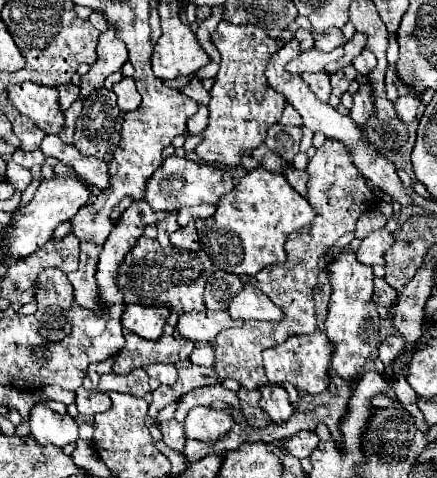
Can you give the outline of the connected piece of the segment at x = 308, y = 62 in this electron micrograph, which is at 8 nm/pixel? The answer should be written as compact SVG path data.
M337 47L332 52L324 53L319 49L309 49L305 53L299 53L297 57L293 57L289 63L287 63L287 71L289 73L317 73L317 71L323 71L325 65L330 62L335 62L340 59L344 54L343 47Z

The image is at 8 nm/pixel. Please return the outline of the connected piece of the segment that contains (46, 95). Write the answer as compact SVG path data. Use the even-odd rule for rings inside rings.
M35 83L15 85L9 93L9 99L19 113L43 127L47 135L61 133L65 125L65 113L59 107L55 87L43 87Z

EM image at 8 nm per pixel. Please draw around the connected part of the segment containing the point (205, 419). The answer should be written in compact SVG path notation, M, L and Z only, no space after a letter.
M193 407L185 419L187 439L197 439L203 443L215 443L229 433L235 421L225 411L215 411L209 407Z

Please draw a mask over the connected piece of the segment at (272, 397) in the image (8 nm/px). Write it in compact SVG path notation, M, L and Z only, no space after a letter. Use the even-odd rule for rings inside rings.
M267 385L267 387L261 387L259 391L263 395L259 401L259 407L265 409L273 425L283 425L293 415L293 407L289 403L287 391L279 385Z

